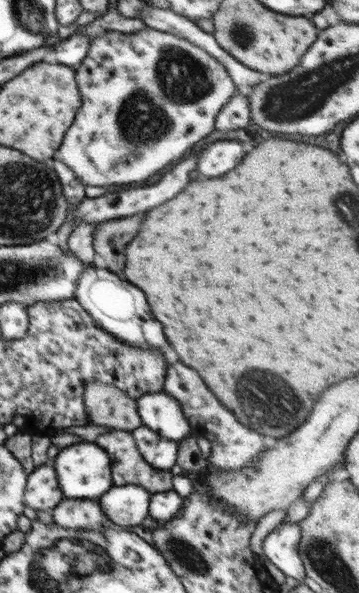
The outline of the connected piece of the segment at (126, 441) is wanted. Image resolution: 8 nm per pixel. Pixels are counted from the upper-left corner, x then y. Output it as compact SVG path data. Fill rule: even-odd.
M111 430L100 434L95 443L107 449L111 457L111 471L115 485L141 485L150 494L163 493L173 488L174 476L170 470L155 469L135 447L131 432Z

